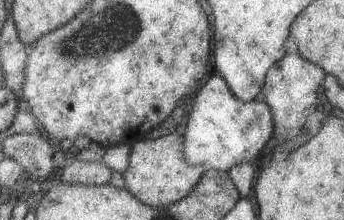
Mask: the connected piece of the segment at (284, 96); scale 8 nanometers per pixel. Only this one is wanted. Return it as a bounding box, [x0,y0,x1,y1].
[261,52,326,144]

